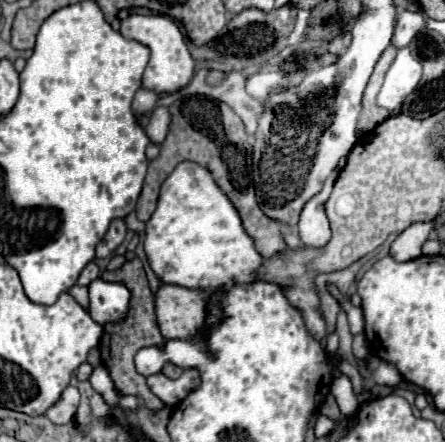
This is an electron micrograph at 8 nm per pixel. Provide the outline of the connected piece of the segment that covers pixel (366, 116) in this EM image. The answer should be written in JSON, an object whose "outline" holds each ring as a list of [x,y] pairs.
{"outline":[[[394,46],[386,48],[384,54],[380,56],[376,68],[374,68],[374,74],[370,76],[370,82],[368,82],[368,86],[366,86],[366,90],[364,90],[364,98],[362,98],[362,112],[360,112],[358,124],[356,124],[356,136],[358,136],[358,138],[360,138],[362,134],[370,132],[374,126],[378,126],[380,122],[384,122],[384,120],[390,116],[388,110],[376,106],[376,94],[378,94],[382,82],[384,82],[386,70],[390,68],[390,64],[392,64],[394,58],[396,58],[396,52],[398,52],[398,50],[396,50]]]}

